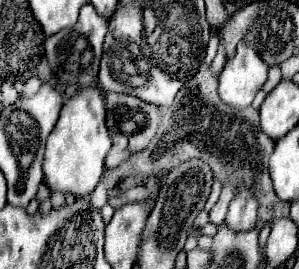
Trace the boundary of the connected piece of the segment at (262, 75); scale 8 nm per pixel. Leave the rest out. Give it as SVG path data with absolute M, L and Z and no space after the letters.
M240 44L236 56L226 62L218 78L220 98L232 108L246 108L266 82L266 76L268 64L264 64L248 44Z

